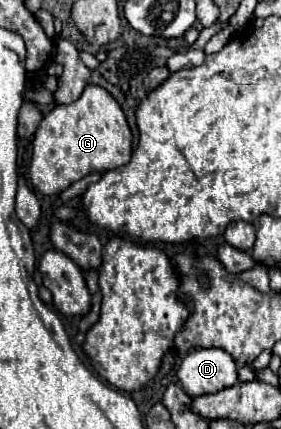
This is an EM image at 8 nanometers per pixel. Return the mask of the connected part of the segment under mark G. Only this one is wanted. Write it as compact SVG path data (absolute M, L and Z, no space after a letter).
M86 85L80 99L56 105L44 115L34 141L30 181L44 195L56 195L90 173L122 167L132 157L132 131L120 103L102 87Z

